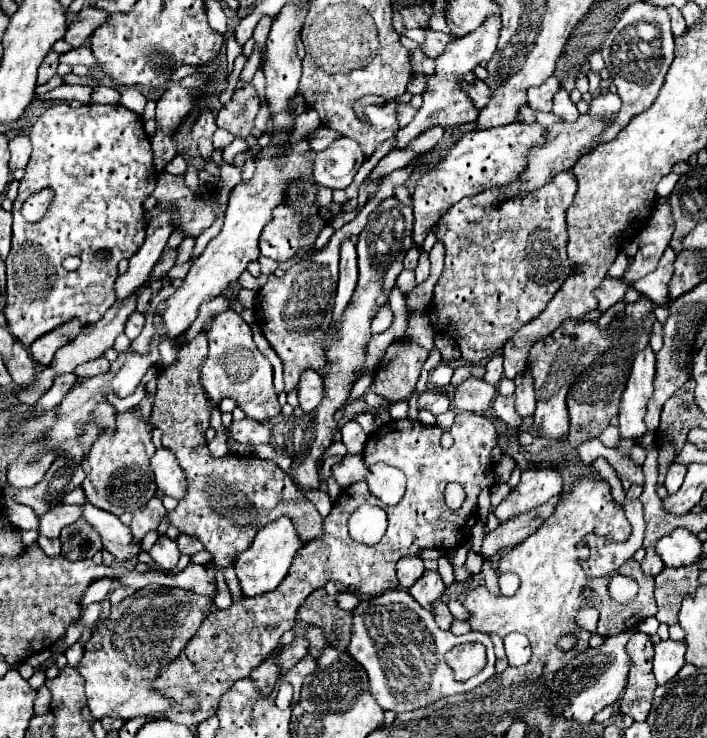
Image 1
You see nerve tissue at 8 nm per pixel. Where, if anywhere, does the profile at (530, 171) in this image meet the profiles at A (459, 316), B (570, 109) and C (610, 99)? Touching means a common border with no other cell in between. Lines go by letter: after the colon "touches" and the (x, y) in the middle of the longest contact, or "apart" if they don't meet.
A: touches (539, 187)
B: touches (573, 121)
C: touches (598, 118)

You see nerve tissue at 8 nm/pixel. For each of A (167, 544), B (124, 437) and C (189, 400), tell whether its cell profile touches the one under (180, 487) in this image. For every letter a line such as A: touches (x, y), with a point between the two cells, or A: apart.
A: apart
B: touches (152, 470)
C: touches (181, 468)

